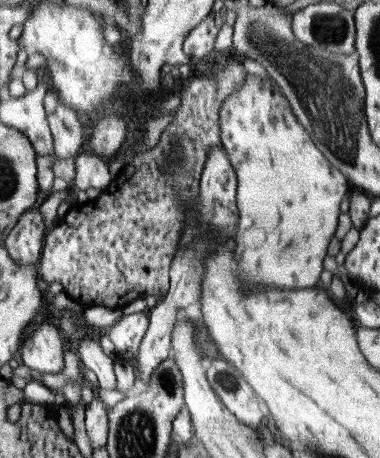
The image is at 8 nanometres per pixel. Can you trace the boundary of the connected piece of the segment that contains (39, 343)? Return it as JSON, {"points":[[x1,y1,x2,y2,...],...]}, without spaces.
{"points":[[47,322,36,329,20,344,20,363,47,376,60,373,65,366,63,336,59,329]]}

